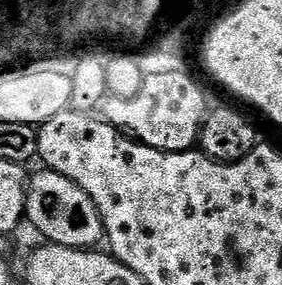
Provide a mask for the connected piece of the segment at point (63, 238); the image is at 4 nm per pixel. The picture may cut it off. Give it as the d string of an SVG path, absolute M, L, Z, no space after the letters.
M40 168L33 178L31 175L27 179L24 212L26 222L44 237L41 239L47 240L53 246L86 250L99 247L104 238L104 225L90 196L86 196L86 192L82 192L82 188L74 184L74 180L66 180L66 176L47 168Z

